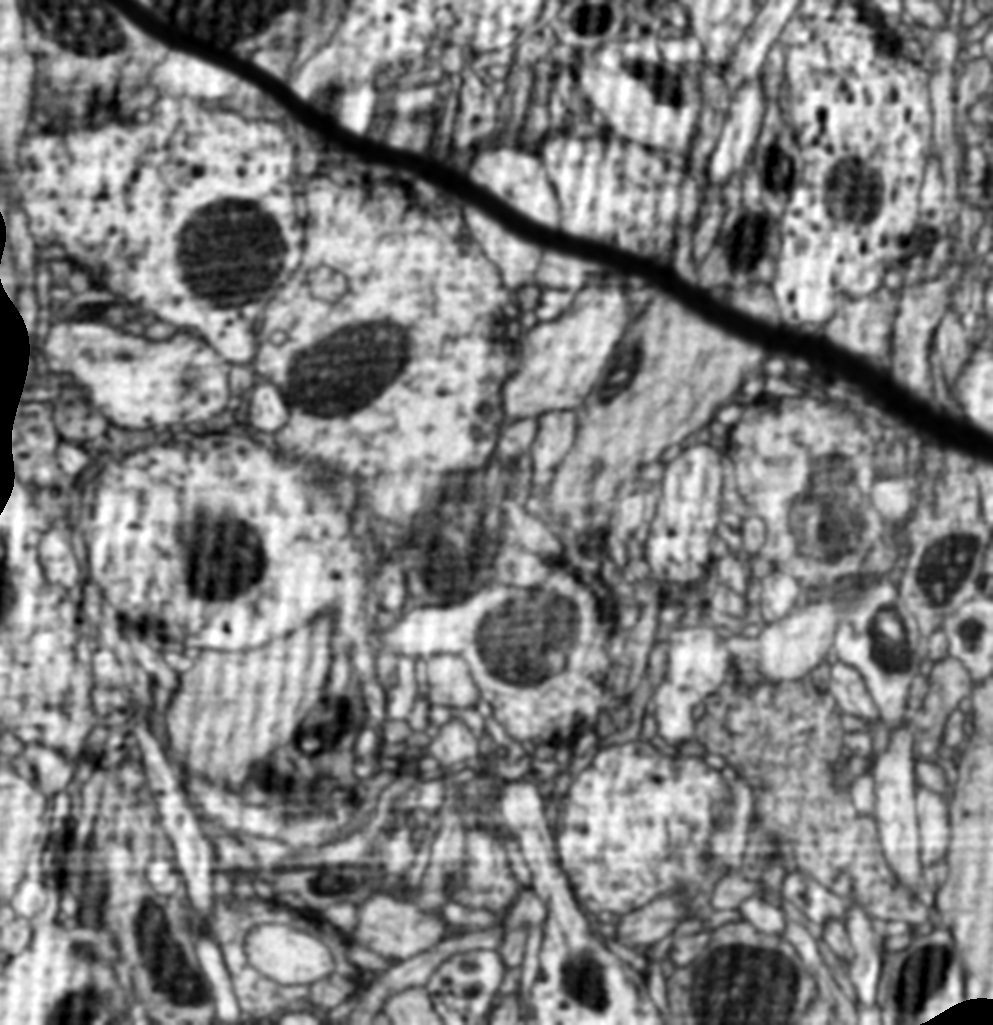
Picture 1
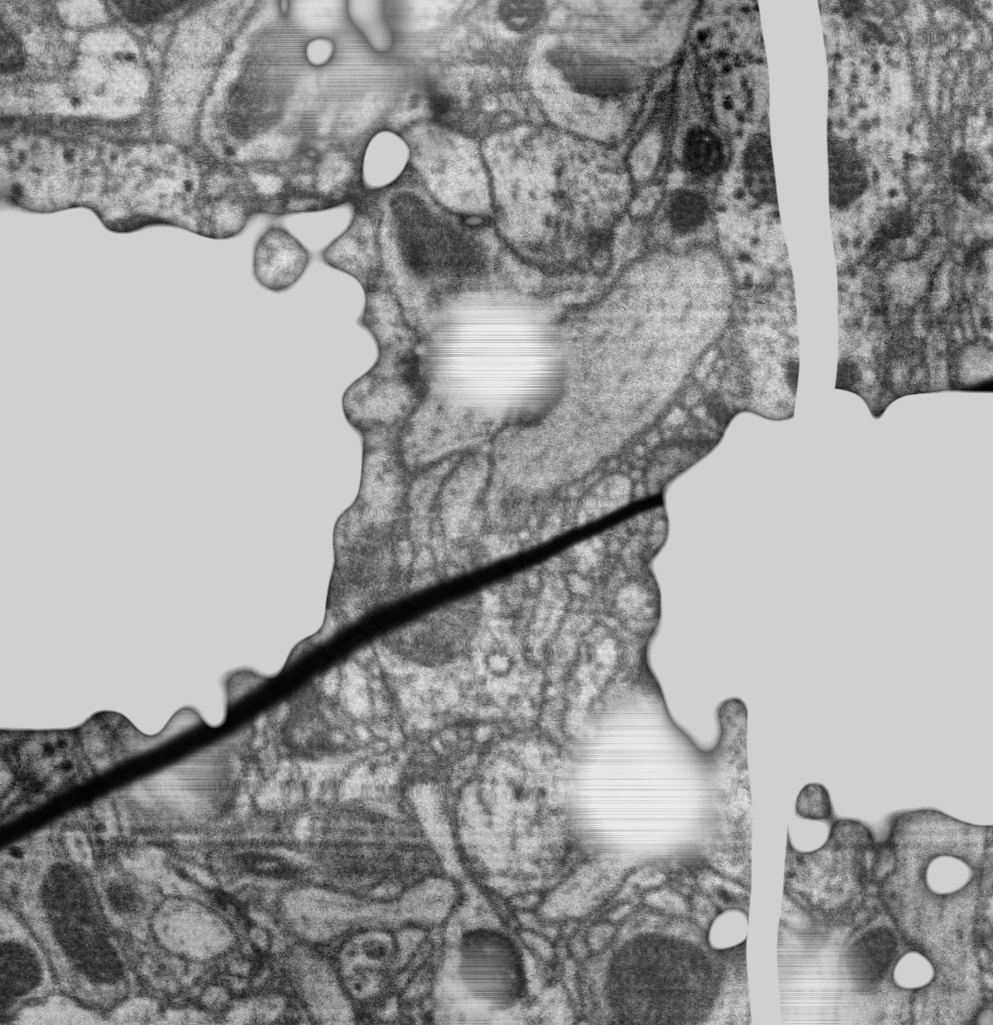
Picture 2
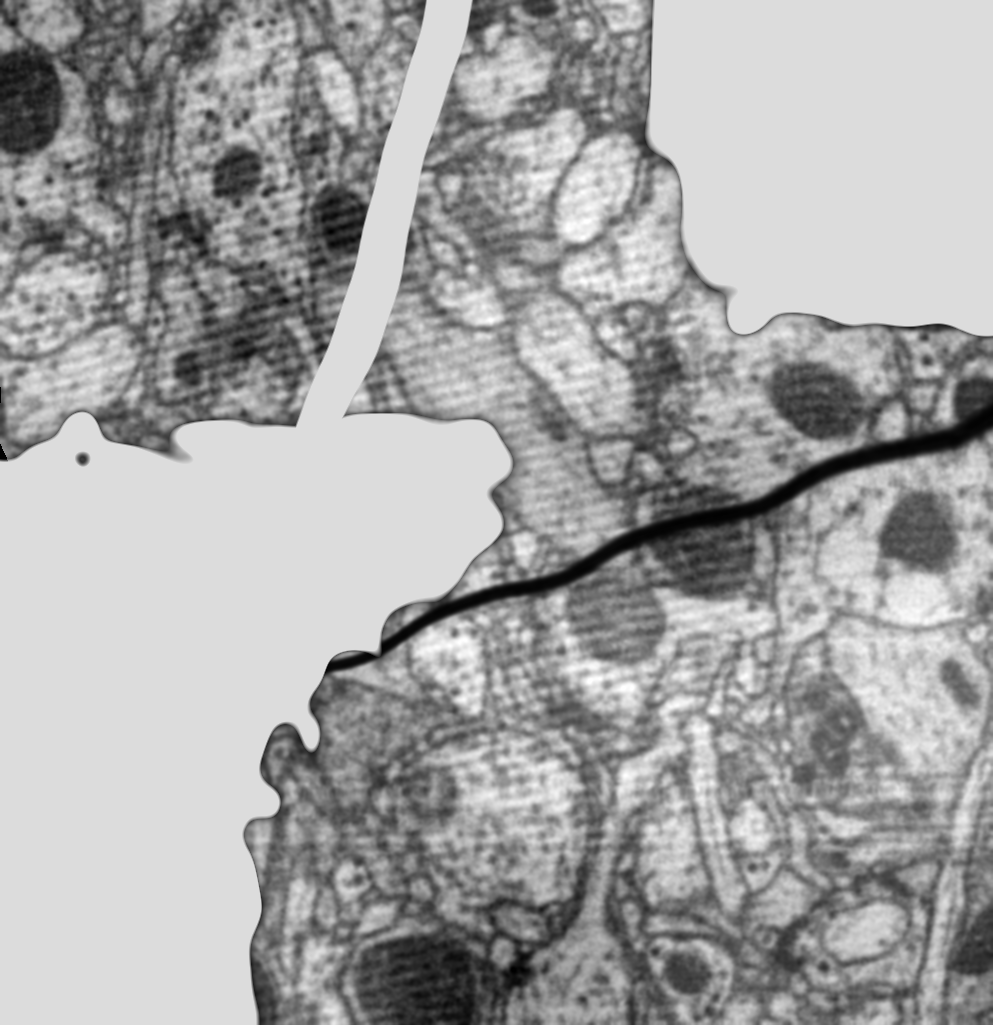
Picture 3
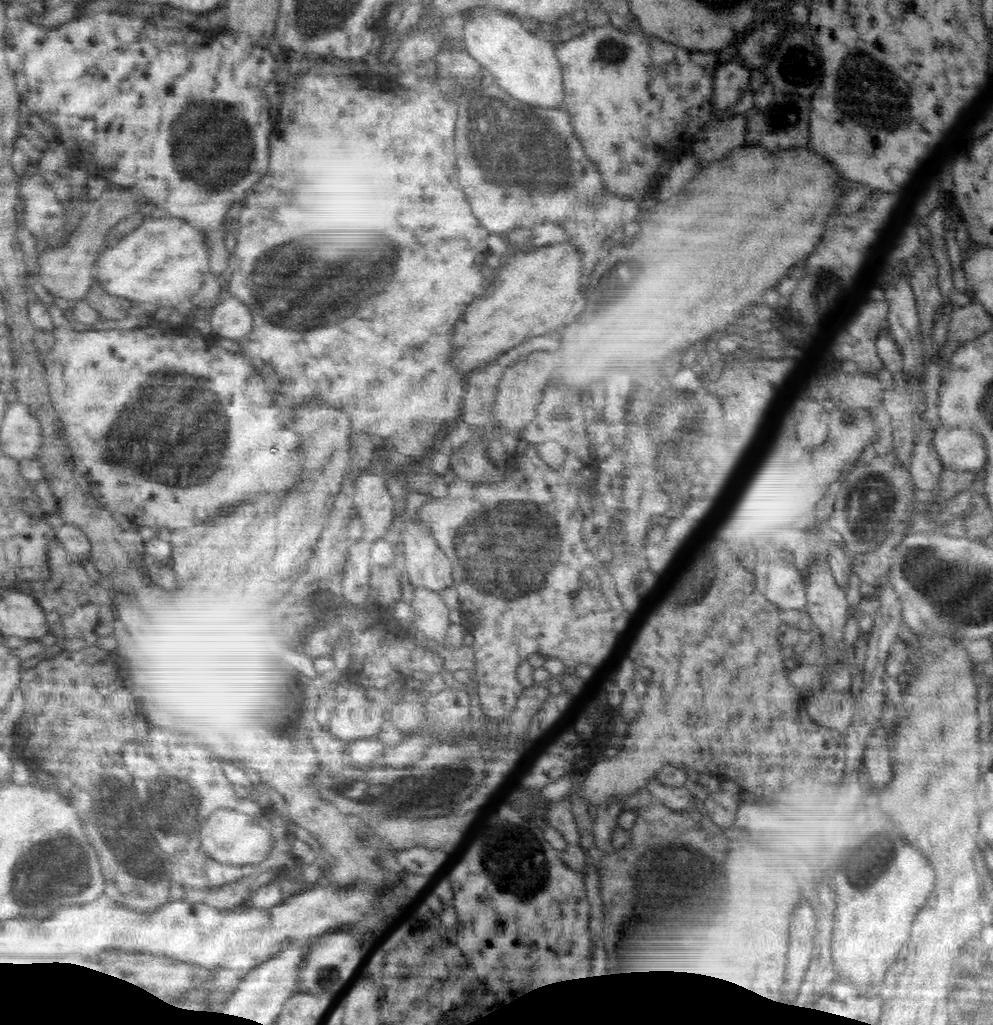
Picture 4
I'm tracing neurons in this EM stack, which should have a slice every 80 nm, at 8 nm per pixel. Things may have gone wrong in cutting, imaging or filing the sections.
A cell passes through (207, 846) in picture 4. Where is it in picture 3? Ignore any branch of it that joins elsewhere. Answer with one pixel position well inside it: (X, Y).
(877, 926)

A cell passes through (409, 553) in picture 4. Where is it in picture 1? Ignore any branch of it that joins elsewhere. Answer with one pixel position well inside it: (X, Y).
(451, 683)

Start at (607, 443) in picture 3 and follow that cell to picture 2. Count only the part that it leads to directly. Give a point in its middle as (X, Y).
(463, 489)

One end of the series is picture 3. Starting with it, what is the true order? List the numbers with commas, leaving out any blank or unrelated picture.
3, 1, 2, 4

